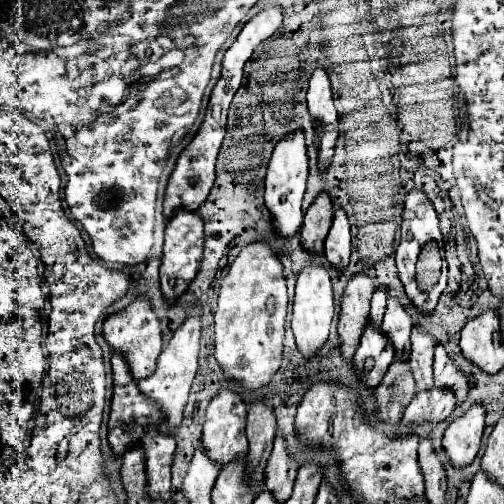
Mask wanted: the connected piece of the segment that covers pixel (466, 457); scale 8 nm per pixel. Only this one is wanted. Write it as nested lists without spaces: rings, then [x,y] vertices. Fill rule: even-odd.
[[[474,404],[462,418],[448,426],[442,448],[446,450],[454,468],[464,468],[474,462],[482,444],[484,428],[484,408],[480,404]]]

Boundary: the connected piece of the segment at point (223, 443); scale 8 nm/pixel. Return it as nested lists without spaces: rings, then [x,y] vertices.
[[[220,390],[216,394],[216,398],[210,402],[208,410],[206,410],[202,446],[206,448],[206,456],[212,462],[216,462],[218,466],[222,466],[222,468],[226,464],[230,464],[230,462],[236,462],[236,460],[244,460],[246,458],[246,452],[248,452],[248,440],[246,440],[246,434],[244,434],[246,414],[248,414],[248,406],[232,390]]]

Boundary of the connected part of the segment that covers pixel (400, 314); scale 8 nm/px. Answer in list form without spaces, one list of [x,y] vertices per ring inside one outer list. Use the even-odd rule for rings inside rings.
[[[388,298],[388,308],[382,322],[382,332],[390,338],[394,354],[398,360],[408,360],[410,356],[410,330],[412,320],[396,298]]]

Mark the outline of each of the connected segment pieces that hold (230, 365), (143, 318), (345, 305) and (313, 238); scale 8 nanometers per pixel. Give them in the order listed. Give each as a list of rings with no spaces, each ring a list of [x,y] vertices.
[[[254,242],[238,254],[222,282],[214,324],[214,356],[226,378],[242,382],[246,390],[258,390],[272,382],[282,364],[288,292],[280,260],[266,242]]]
[[[136,298],[126,310],[112,314],[104,322],[102,334],[104,334],[104,340],[110,344],[110,348],[124,356],[134,380],[148,378],[156,370],[156,358],[162,352],[162,334],[160,334],[160,322],[148,298]]]
[[[356,274],[342,296],[342,312],[338,322],[338,336],[340,336],[340,350],[346,362],[352,360],[354,350],[358,348],[360,336],[368,322],[370,300],[372,300],[374,284],[368,274]]]
[[[320,194],[304,216],[304,224],[300,230],[300,244],[304,250],[312,254],[324,252],[324,240],[332,226],[332,218],[334,218],[334,206],[328,194]]]

